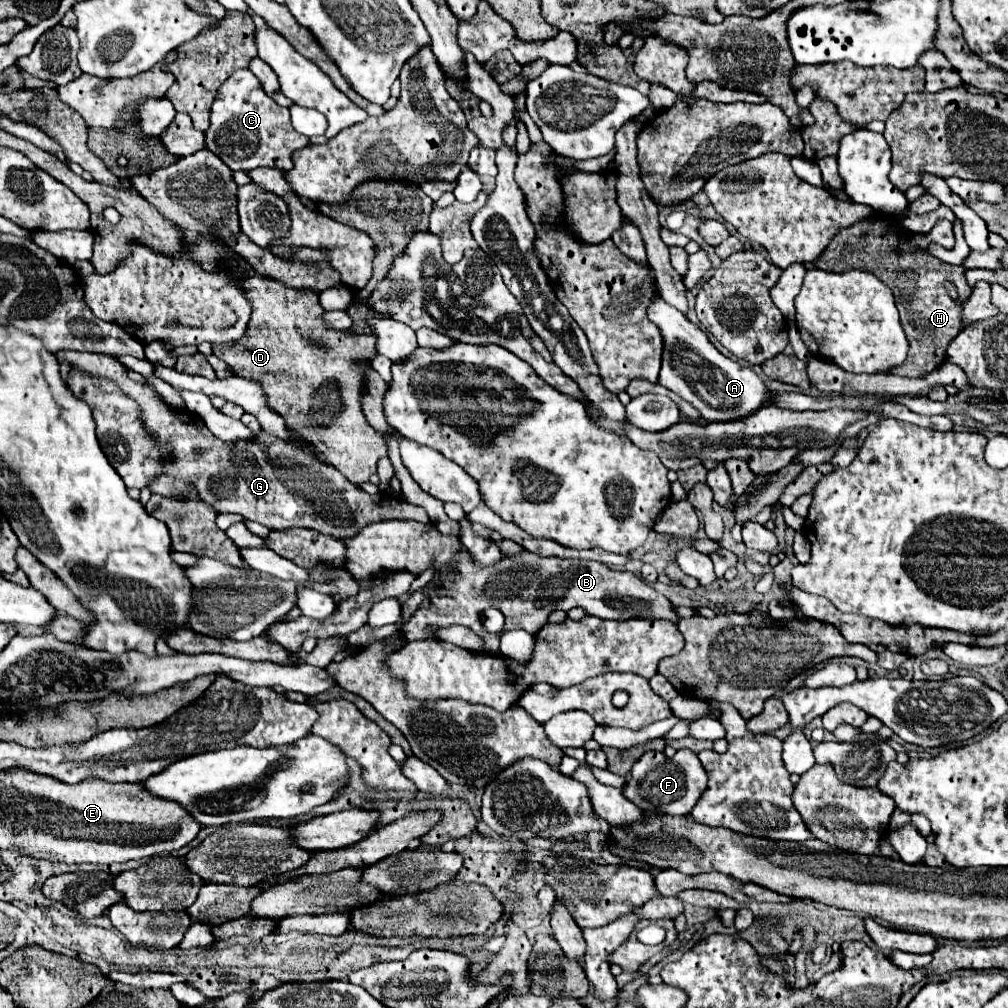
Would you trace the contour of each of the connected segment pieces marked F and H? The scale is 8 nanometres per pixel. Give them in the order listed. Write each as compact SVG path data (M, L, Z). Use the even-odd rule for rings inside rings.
M682 748L672 758L666 758L662 752L646 752L632 768L632 778L624 786L624 796L634 802L640 810L654 810L664 814L688 814L692 806L700 800L700 794L706 790L706 772L700 766L698 756Z
M872 216L856 226L840 230L830 242L830 246L816 258L814 264L822 270L832 270L832 272L848 272L848 270L866 268L868 272L876 274L892 290L896 298L896 308L900 312L900 324L904 326L910 350L904 364L894 366L890 374L908 376L908 378L924 378L934 368L944 364L946 346L962 330L960 304L972 292L964 278L966 268L946 264L938 258L926 256L926 252L916 248L912 240L908 238L908 234L904 234L896 222L888 226L878 216ZM902 266L906 266L906 270ZM944 282L952 282L956 286L958 300L952 300L948 296ZM910 312L918 312L918 314L910 314Z

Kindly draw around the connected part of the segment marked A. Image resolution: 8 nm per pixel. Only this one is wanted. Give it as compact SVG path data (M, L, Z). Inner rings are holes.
M658 292L654 294L654 300L648 308L648 318L664 334L662 370L658 382L698 408L706 422L730 422L736 418L746 418L752 414L752 410L760 410L770 404L772 390L764 386L764 380L752 368L722 356L710 344L706 334L696 328L682 312L666 304Z

